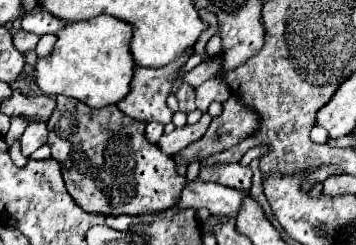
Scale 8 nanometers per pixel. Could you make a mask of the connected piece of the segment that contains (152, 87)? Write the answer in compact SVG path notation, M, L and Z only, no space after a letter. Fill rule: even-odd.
M178 60L178 64L172 64L170 68L140 68L136 66L132 90L122 104L118 104L120 112L126 116L140 120L140 122L158 122L158 124L170 124L172 112L166 106L166 98L170 94L170 74L176 72L184 60Z

